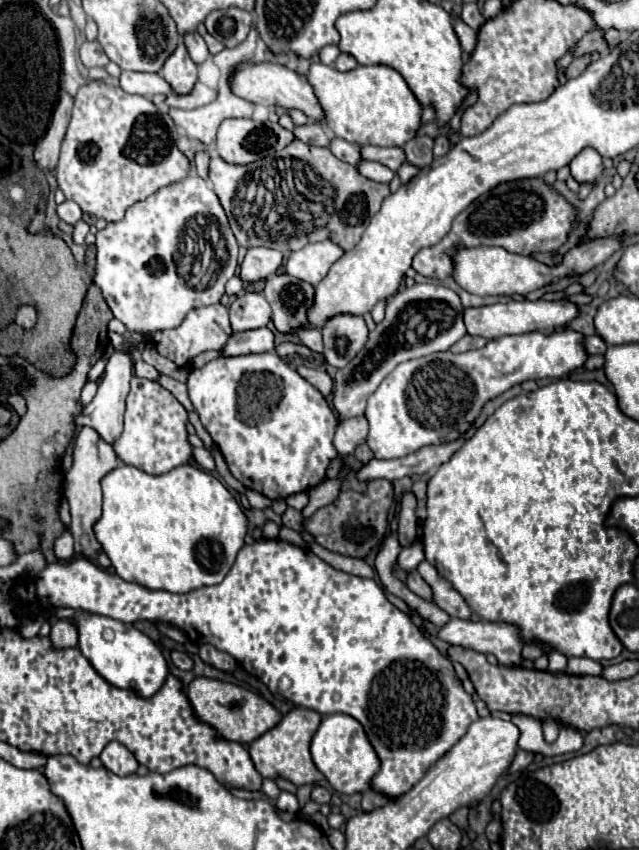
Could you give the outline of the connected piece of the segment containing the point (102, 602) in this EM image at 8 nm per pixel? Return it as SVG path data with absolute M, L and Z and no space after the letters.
M263 540L243 546L221 584L203 586L187 594L149 590L141 584L125 582L117 574L97 568L97 564L83 556L75 556L71 562L63 560L49 564L37 576L37 594L45 604L83 608L125 624L149 620L153 624L163 622L175 626L191 642L211 644L217 650L231 654L273 694L281 694L283 698L323 716L335 712L353 716L363 726L367 740L381 762L379 772L371 780L371 788L391 800L407 794L479 718L471 694L463 690L461 680L451 668L451 660L423 636L405 612L387 600L385 592L373 578L335 570L309 548L293 546L283 540Z

